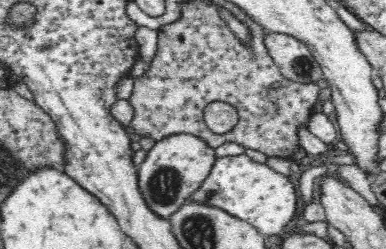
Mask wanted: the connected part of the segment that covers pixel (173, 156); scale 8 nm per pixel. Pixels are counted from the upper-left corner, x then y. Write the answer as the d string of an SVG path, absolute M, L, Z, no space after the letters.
M174 134L157 141L137 171L137 185L145 205L158 218L169 219L188 203L192 192L198 190L208 176L215 158L214 149L191 134Z

